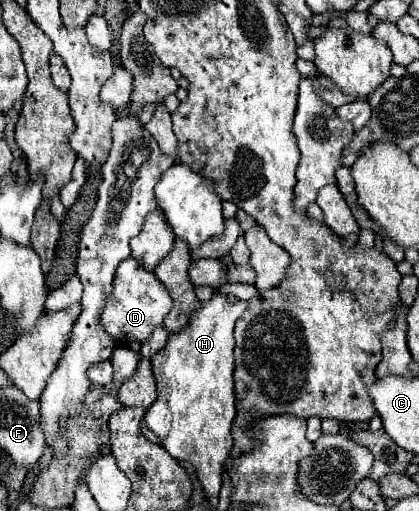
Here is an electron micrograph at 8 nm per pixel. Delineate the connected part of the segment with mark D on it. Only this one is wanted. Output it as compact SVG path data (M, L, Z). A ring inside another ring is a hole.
M125 258L115 272L113 278L113 292L105 304L105 310L101 314L103 330L117 340L119 344L131 344L131 342L145 342L149 334L163 324L165 314L171 310L173 300L163 288L163 284L157 282L153 272L147 272L135 258Z

